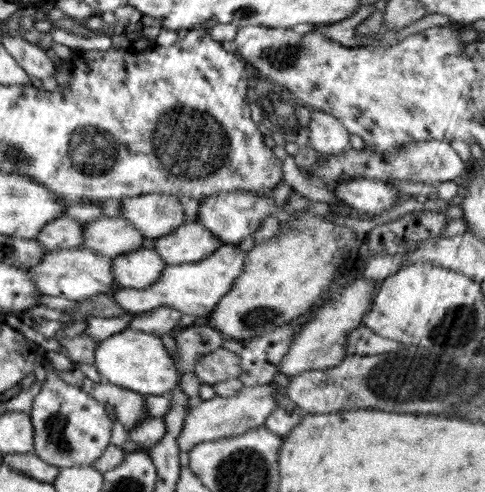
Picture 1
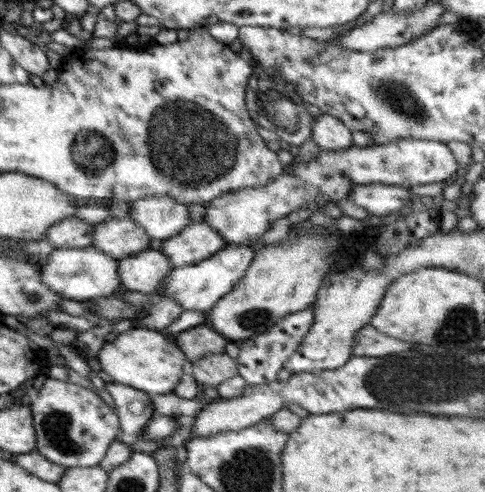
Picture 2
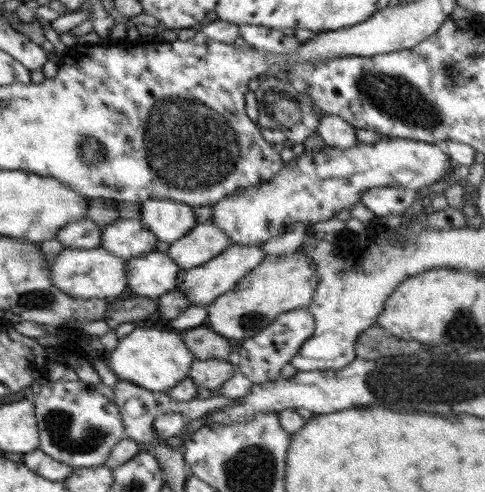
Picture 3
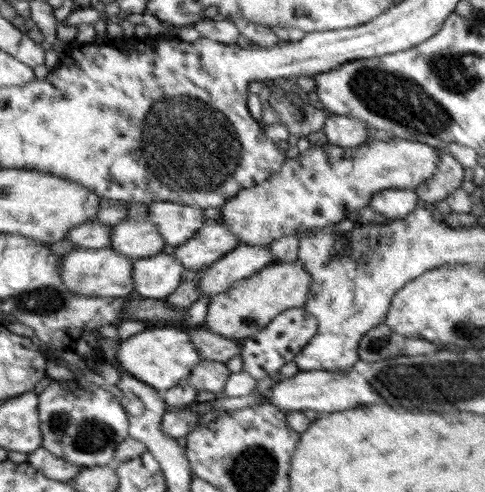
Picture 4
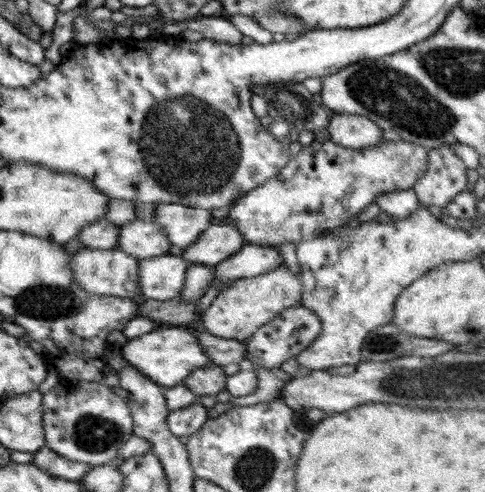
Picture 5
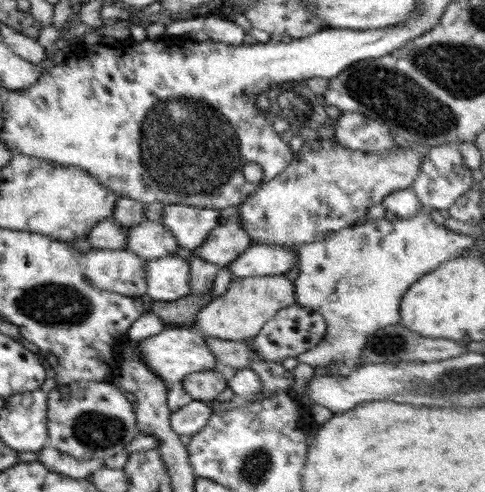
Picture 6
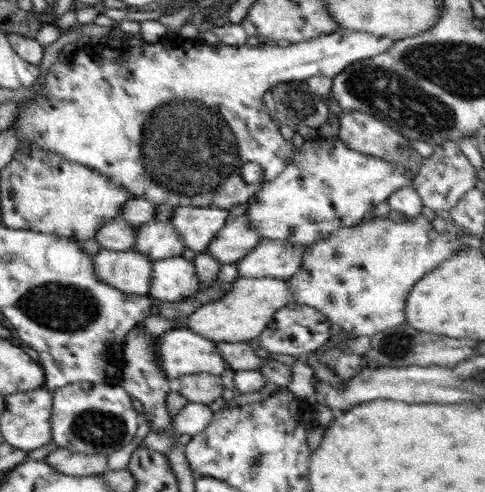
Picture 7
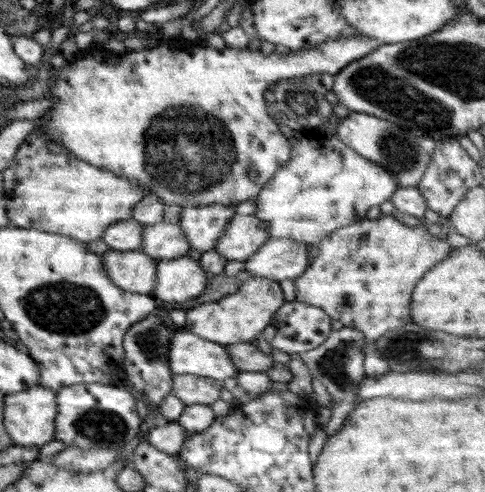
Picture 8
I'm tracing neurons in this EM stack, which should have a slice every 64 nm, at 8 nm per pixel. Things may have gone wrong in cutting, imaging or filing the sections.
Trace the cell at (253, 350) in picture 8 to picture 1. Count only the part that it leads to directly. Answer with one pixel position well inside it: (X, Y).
(194, 342)

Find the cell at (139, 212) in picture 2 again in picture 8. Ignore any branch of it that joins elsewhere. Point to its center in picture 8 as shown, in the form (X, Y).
(203, 225)

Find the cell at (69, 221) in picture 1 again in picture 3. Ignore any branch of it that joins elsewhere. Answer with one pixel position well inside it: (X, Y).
(84, 234)

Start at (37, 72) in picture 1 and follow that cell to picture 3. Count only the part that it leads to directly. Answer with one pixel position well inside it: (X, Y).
(33, 56)

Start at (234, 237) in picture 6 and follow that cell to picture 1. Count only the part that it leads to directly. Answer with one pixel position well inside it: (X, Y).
(192, 243)

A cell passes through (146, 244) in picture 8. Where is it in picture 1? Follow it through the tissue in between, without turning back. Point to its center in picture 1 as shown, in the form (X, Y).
(112, 236)

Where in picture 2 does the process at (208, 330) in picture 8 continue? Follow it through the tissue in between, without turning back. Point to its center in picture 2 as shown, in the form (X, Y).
(284, 278)

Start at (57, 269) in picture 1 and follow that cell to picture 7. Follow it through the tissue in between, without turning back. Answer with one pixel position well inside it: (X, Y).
(128, 270)

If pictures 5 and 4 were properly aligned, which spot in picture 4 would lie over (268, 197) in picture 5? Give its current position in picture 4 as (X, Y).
(268, 197)

